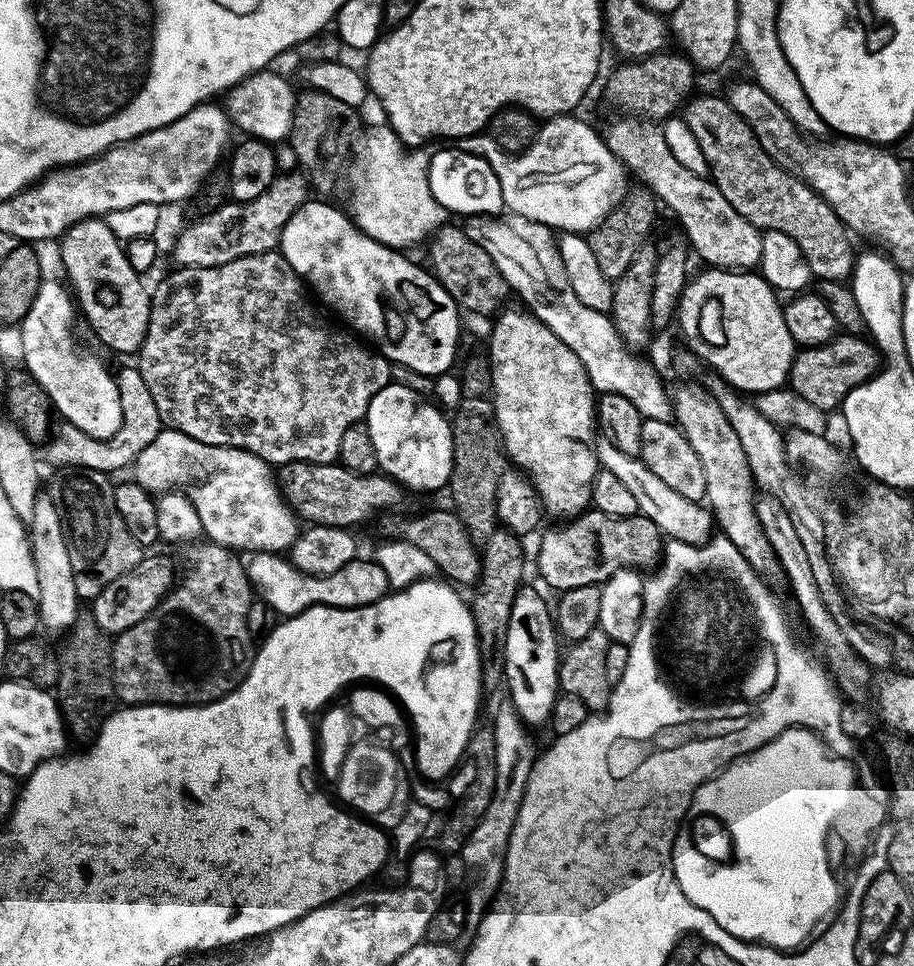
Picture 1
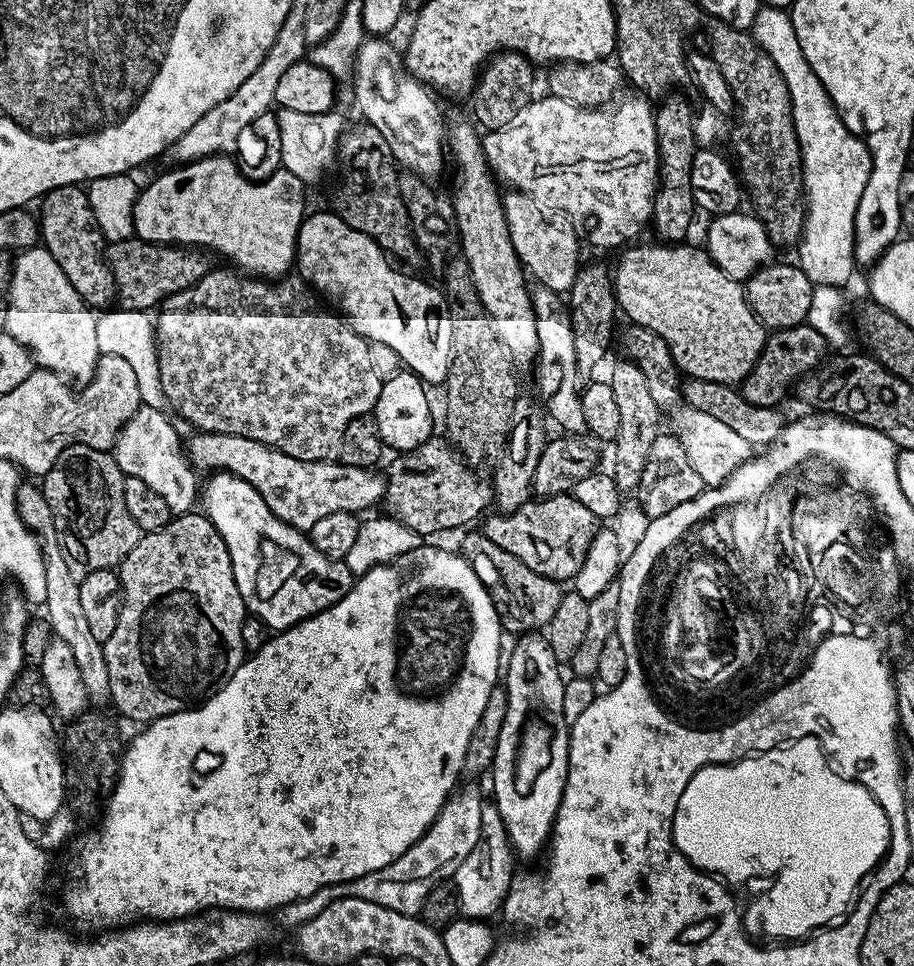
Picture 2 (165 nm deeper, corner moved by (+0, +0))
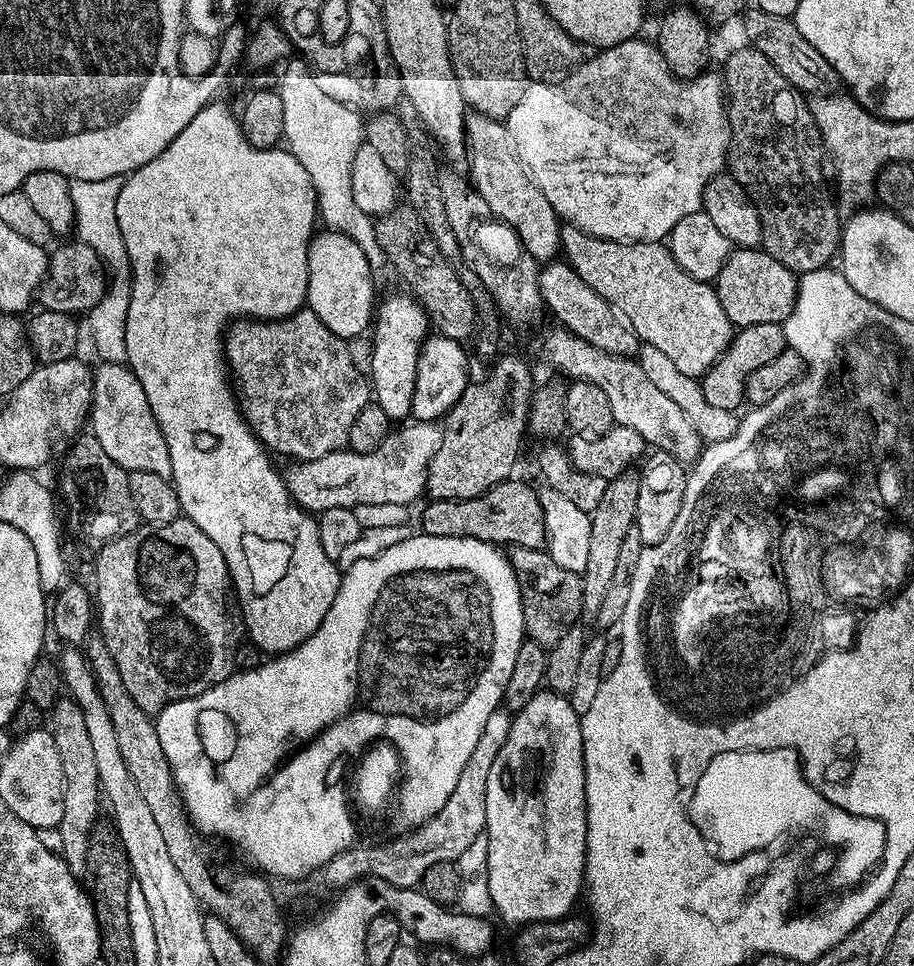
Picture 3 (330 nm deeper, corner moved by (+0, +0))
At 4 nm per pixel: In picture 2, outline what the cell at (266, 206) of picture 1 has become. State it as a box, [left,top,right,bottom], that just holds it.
[106,238,210,312]

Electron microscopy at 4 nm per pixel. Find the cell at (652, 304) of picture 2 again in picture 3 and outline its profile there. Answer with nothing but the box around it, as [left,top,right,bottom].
[560,226,734,378]

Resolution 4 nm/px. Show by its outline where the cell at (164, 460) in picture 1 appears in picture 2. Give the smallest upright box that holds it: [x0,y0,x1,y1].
[186,431,385,530]

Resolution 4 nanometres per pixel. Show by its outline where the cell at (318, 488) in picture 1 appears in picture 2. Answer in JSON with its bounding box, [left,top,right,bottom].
[382,438,494,538]

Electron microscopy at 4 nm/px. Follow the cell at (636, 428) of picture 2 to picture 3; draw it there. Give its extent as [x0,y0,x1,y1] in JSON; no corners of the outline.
[582,471,640,621]

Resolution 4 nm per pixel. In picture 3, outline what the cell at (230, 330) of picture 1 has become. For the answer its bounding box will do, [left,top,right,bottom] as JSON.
[224,307,370,462]

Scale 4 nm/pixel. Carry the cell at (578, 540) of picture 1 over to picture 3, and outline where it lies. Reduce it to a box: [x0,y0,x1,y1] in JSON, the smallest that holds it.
[419,478,546,548]

